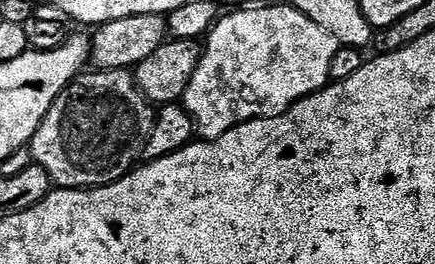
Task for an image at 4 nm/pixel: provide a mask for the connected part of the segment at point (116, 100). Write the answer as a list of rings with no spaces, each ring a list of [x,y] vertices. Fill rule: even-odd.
[[[131,70],[86,71],[75,77],[56,103],[52,103],[29,143],[28,153],[34,156],[33,164],[48,171],[57,188],[92,189],[110,185],[135,168],[155,120],[155,110],[138,90]]]

